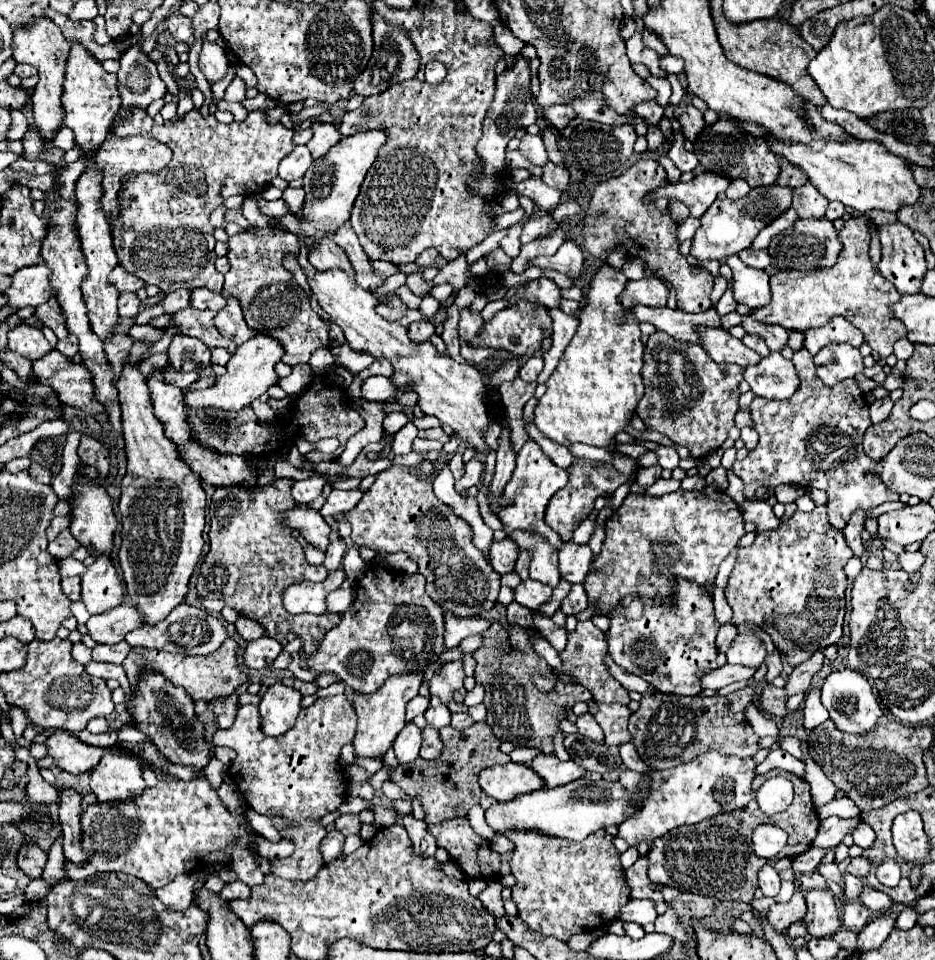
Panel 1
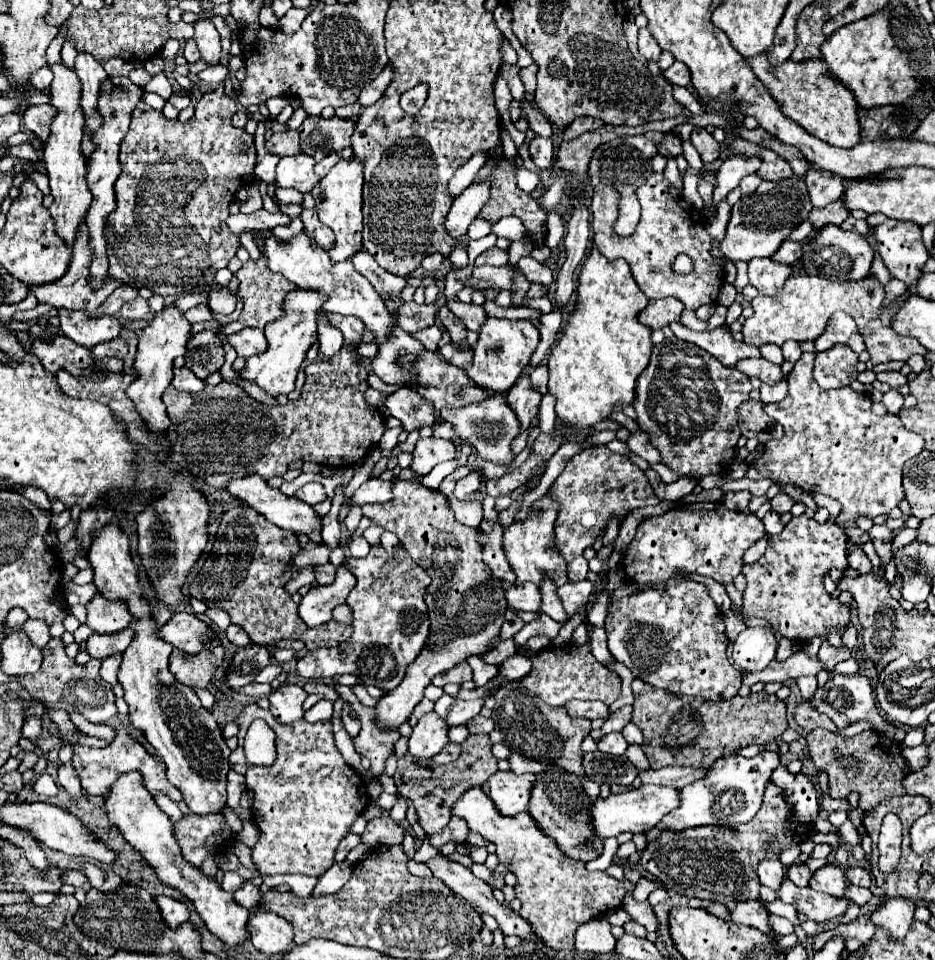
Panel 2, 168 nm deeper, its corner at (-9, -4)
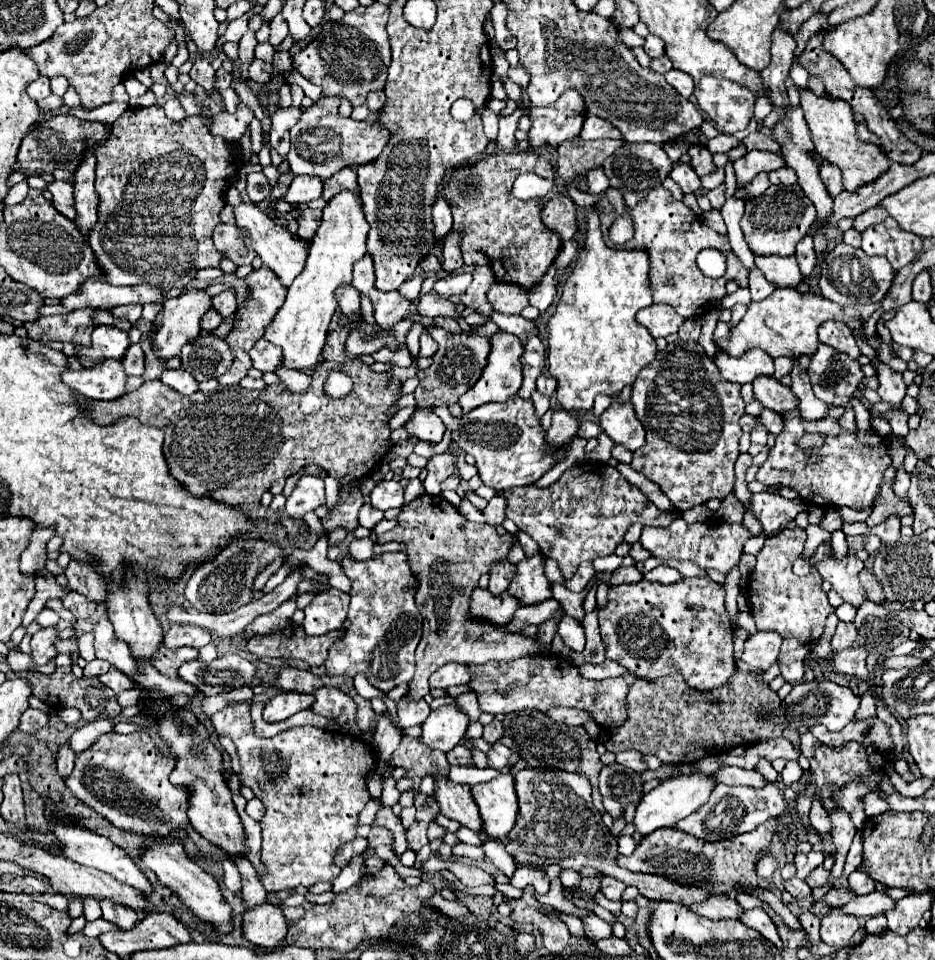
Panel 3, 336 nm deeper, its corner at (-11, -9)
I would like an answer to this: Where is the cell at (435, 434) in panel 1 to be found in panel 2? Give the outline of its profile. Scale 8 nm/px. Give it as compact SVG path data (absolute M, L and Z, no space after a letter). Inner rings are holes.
M420 438L414 448L414 460L410 464L412 470L418 474L428 474L436 464L450 460L456 456L456 446L444 438Z

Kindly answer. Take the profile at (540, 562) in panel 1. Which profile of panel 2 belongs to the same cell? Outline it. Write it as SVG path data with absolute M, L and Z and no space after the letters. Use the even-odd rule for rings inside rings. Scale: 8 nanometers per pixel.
M546 576L546 578L542 580L540 590L542 590L542 606L540 606L540 610L542 610L544 614L552 616L552 618L558 620L558 622L566 622L568 616L566 616L566 612L564 612L564 608L562 608L562 600L558 600L558 594L556 594L558 586Z

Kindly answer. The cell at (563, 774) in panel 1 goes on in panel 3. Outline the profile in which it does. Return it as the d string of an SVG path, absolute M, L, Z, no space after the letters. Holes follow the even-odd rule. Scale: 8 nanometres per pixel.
M494 743L490 747L486 757L488 757L488 767L498 769L498 771L504 769L506 765L516 765L520 761L520 757L516 753L512 753L512 749L508 749L504 745L498 745L498 743Z

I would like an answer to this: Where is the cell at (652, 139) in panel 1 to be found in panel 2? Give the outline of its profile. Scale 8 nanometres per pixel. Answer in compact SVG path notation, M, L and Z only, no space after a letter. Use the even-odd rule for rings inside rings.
M668 158L668 164L666 164L666 168L664 168L664 176L668 178L668 182L670 182L670 184L674 184L674 186L678 188L678 192L680 192L680 194L684 194L682 174L680 174L680 170L678 170L678 166L676 166L676 160L674 160L674 158Z

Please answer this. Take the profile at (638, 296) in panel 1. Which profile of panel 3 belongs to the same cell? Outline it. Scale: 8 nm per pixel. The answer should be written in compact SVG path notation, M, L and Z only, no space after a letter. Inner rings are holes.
M650 305L648 309L636 313L636 321L644 325L654 339L676 333L678 327L684 323L684 319L678 317L670 305Z

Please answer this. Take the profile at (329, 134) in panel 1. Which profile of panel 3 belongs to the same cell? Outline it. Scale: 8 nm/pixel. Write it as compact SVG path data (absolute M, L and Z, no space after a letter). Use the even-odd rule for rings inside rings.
M346 167L346 169L342 169L342 171L338 171L336 175L332 175L326 183L324 183L324 199L326 201L330 201L336 193L340 193L340 191L344 191L344 189L350 189L352 193L356 193L356 195L360 195L358 191L358 183L356 183L356 173L354 173L354 169L352 167Z

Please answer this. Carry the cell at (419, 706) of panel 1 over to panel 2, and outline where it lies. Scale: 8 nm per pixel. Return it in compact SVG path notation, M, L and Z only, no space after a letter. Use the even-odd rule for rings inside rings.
M424 698L416 708L414 708L414 712L412 712L412 716L410 716L410 726L414 726L422 716L426 716L428 712L432 712L434 710L434 702L432 700L428 700L428 698Z

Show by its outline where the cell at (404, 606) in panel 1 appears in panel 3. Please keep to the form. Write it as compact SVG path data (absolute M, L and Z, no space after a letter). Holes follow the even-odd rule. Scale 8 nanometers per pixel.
M386 553L380 559L368 561L354 561L348 555L342 559L342 569L352 581L348 609L350 627L346 629L346 637L340 637L340 641L332 645L324 665L328 675L354 677L362 673L370 685L388 693L412 681L416 669L414 649L422 637L422 617L416 609L414 591L406 591L406 587L418 581L406 563L406 553Z

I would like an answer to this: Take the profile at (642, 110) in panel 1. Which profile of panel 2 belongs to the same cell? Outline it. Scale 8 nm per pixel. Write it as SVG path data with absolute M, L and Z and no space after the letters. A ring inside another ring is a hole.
M668 132L664 136L664 140L658 142L658 152L662 156L674 156L676 158L678 154L682 154L682 142L680 142L680 138L674 132Z

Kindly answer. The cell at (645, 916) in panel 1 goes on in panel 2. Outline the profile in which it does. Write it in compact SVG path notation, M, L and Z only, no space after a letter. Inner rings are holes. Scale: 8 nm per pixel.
M618 908L616 912L610 912L610 914L608 914L608 920L610 920L612 926L624 926L626 922L632 920L632 916L630 916L624 908Z

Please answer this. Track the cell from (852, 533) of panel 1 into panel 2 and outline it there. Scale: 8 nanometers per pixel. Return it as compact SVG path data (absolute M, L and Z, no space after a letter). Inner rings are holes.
M850 544L854 550L848 554L848 562L852 568L856 568L860 574L868 574L872 570L872 564L868 556L862 552L862 544Z

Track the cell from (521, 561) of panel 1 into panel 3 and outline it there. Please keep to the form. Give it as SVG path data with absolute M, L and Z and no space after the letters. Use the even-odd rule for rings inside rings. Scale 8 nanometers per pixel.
M534 555L532 559L524 559L516 565L518 575L510 583L508 593L512 593L512 597L516 597L520 605L536 605L538 601L546 601L552 597L550 581L544 575L542 561L542 555Z

